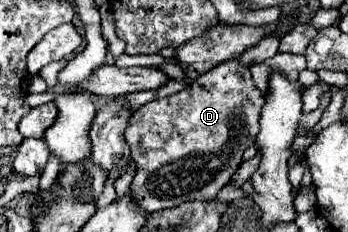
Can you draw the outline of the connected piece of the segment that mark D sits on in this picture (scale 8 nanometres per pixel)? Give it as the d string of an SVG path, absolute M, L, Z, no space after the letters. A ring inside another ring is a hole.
M226 61L210 69L208 73L200 75L180 93L138 107L126 129L126 143L138 165L138 173L130 185L136 205L148 213L154 213L166 207L178 207L180 203L186 201L214 199L240 167L242 153L248 147L254 147L262 105L264 105L264 95L262 91L256 91L256 85L252 81L248 81L246 67L232 65L232 61Z

